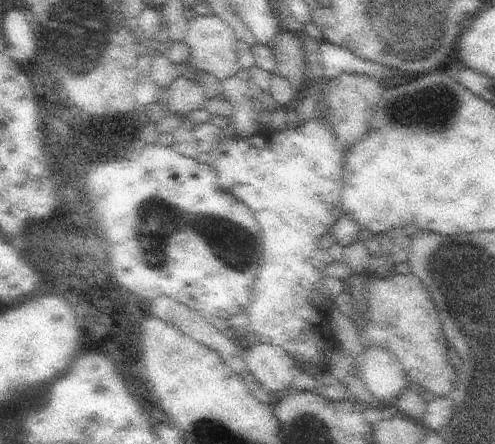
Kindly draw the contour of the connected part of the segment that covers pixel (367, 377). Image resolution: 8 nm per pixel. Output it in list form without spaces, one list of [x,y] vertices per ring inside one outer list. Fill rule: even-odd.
[[[364,347],[357,370],[369,396],[376,396],[382,406],[396,403],[401,394],[410,389],[411,381],[404,367],[389,350],[382,347]]]

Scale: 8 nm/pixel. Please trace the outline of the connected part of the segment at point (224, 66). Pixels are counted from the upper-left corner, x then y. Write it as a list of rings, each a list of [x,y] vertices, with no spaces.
[[[216,13],[209,15],[199,15],[191,17],[189,29],[185,36],[188,43],[189,52],[199,70],[208,72],[222,82],[228,77],[233,77],[241,68],[239,63],[239,38],[234,29]]]

